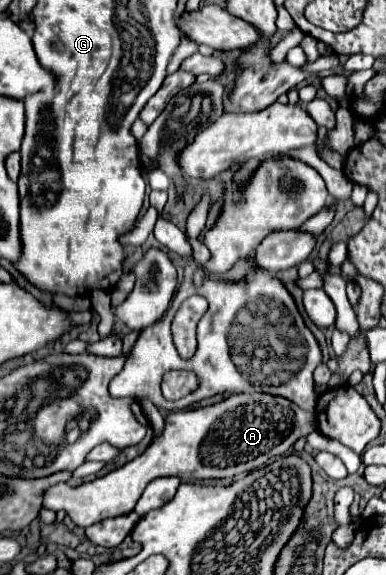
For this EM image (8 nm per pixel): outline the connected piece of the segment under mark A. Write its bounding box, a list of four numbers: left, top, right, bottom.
[44,394,316,528]

